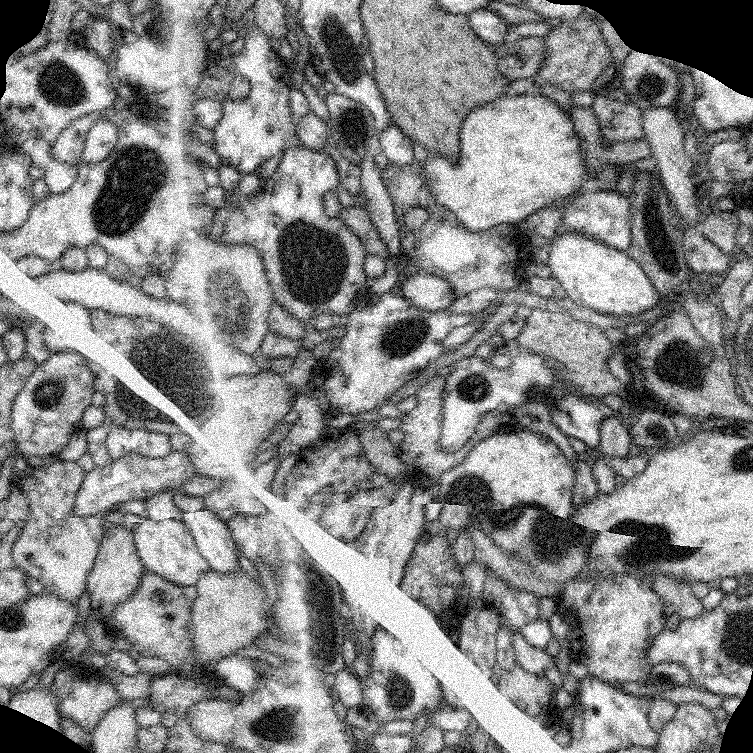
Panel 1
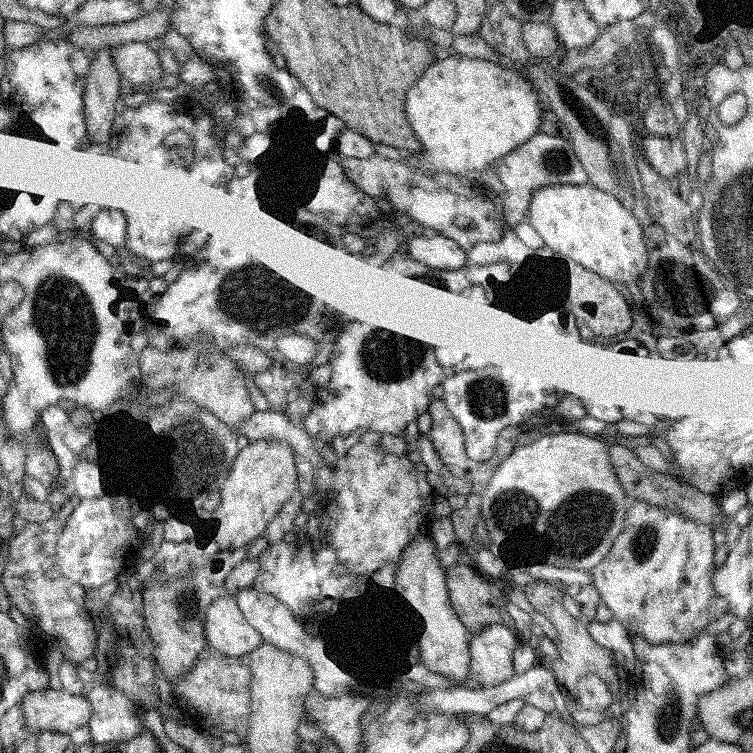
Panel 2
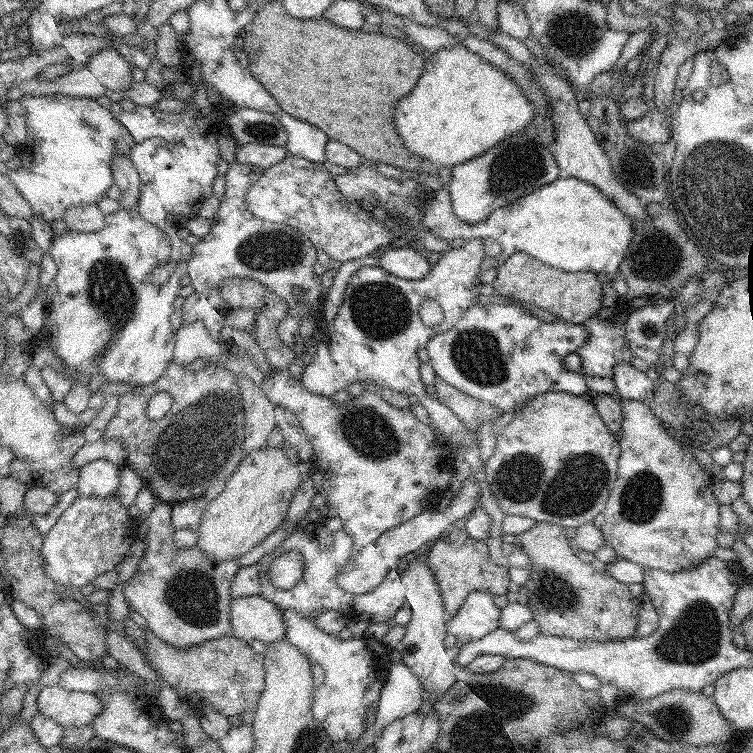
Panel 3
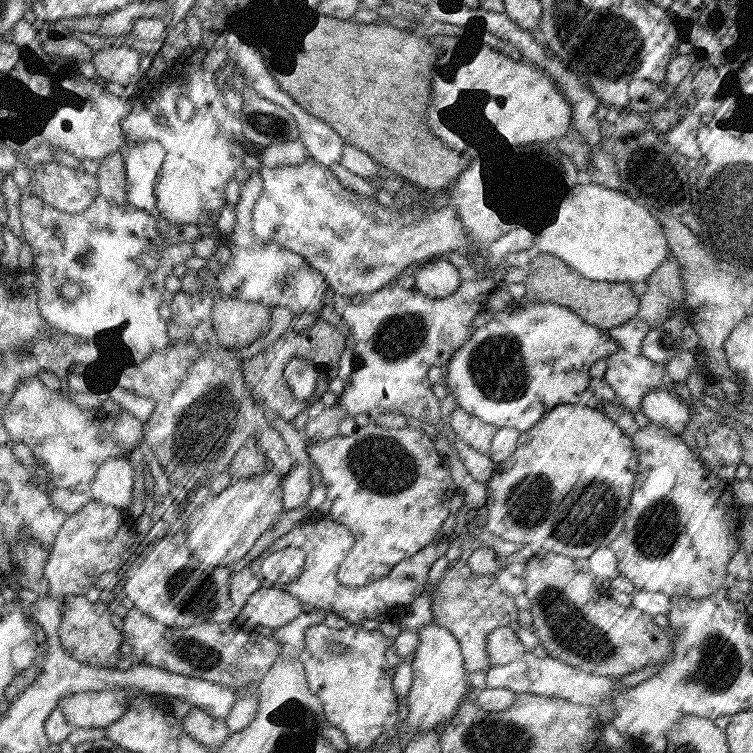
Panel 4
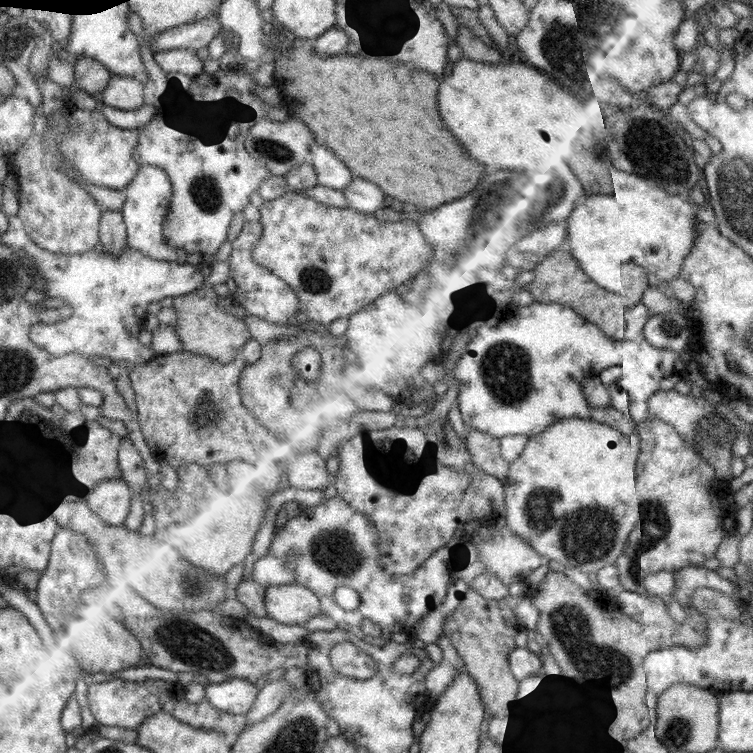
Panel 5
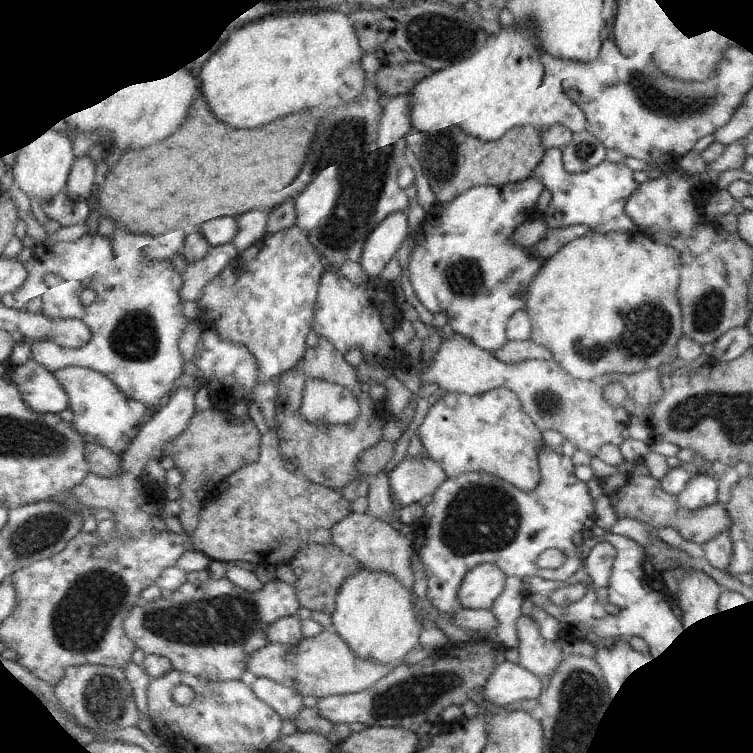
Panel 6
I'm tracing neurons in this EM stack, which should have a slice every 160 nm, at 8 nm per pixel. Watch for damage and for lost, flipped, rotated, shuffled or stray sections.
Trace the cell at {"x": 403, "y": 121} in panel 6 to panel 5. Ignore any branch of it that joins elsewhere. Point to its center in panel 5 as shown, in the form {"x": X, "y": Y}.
{"x": 541, "y": 242}

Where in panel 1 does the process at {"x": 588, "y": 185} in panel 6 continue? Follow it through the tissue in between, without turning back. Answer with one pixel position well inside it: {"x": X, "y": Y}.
{"x": 577, "y": 419}

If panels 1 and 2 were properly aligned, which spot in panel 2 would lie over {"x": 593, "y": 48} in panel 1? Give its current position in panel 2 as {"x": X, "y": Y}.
{"x": 470, "y": 0}

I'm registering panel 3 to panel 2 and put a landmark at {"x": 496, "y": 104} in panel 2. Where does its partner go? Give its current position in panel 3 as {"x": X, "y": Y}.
{"x": 477, "y": 104}

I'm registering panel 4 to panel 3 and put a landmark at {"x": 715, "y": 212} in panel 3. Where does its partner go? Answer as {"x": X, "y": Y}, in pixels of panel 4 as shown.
{"x": 738, "y": 225}

